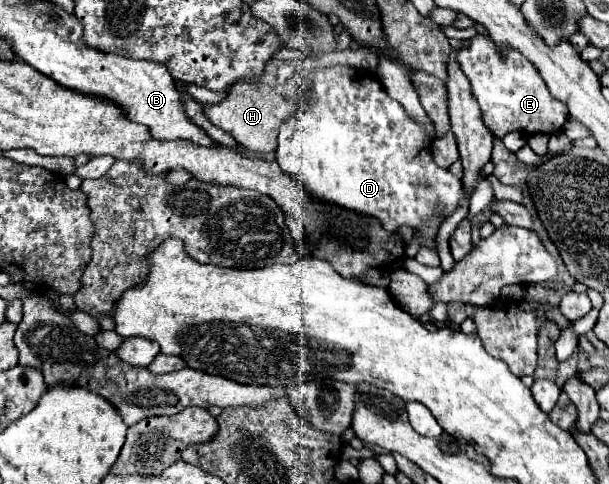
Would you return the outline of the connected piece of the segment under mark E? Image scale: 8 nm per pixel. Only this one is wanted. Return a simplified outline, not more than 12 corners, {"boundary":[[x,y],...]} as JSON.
{"boundary":[[477,34],[455,58],[485,126],[553,134],[567,106],[517,50]]}

